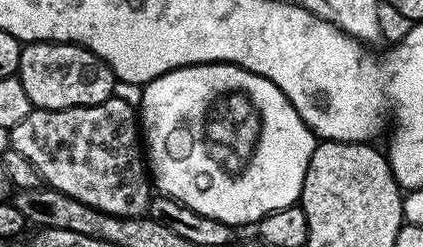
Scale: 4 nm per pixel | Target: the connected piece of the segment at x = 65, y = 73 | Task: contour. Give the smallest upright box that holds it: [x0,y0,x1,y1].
[17,43,117,109]

